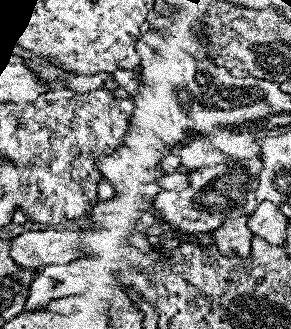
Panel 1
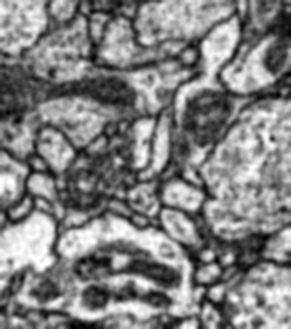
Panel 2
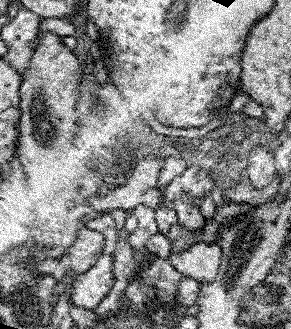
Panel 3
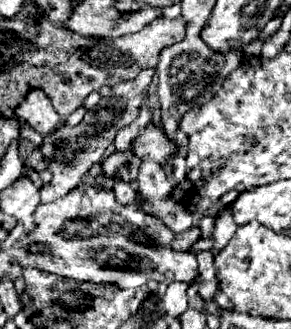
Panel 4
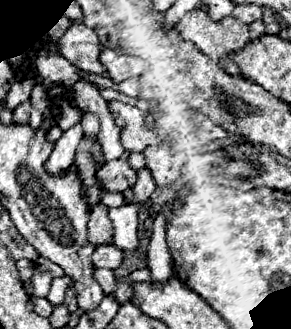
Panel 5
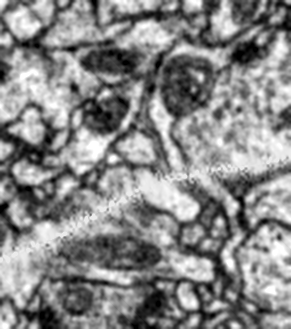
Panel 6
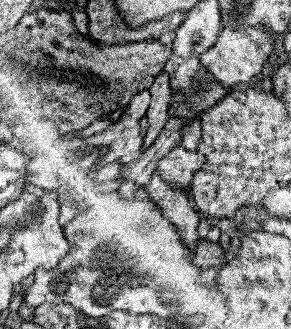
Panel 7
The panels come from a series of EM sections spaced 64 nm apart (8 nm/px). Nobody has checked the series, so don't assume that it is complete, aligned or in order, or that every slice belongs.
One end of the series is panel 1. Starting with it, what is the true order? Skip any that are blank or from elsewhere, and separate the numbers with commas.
1, 7, 2, 4, 6, 5, 3

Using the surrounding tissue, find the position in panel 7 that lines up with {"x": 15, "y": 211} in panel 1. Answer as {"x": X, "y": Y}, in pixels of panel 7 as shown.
{"x": 268, "y": 94}

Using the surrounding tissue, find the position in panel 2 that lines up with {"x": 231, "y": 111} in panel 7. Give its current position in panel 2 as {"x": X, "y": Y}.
{"x": 239, "y": 129}

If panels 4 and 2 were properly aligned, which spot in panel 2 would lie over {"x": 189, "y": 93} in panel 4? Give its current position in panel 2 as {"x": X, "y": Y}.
{"x": 204, "y": 137}

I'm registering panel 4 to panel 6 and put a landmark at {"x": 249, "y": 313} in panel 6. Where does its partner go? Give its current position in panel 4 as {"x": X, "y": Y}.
{"x": 233, "y": 316}

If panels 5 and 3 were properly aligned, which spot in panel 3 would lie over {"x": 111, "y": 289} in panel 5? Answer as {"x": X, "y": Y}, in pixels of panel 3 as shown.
{"x": 290, "y": 131}

